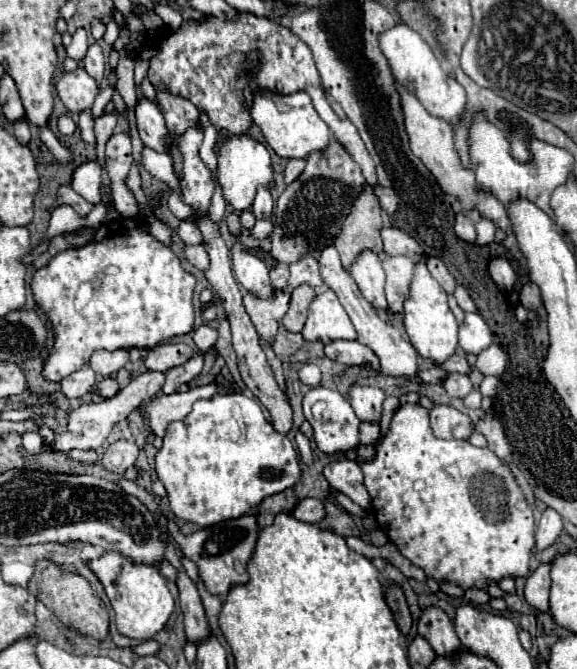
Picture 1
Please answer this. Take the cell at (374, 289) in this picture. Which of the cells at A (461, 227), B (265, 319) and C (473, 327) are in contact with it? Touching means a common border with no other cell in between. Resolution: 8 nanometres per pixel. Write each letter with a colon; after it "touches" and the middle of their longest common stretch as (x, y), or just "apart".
A: apart
B: apart
C: apart

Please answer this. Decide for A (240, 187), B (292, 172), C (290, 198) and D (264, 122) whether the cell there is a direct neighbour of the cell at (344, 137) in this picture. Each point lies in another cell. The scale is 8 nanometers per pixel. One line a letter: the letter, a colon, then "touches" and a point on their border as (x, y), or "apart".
A: touches (232, 134)
B: apart
C: touches (353, 159)
D: touches (289, 94)

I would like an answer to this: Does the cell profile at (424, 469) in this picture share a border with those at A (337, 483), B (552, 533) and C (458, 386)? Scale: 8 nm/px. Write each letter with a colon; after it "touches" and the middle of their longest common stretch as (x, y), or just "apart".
A: touches (364, 485)
B: touches (535, 540)
C: apart

